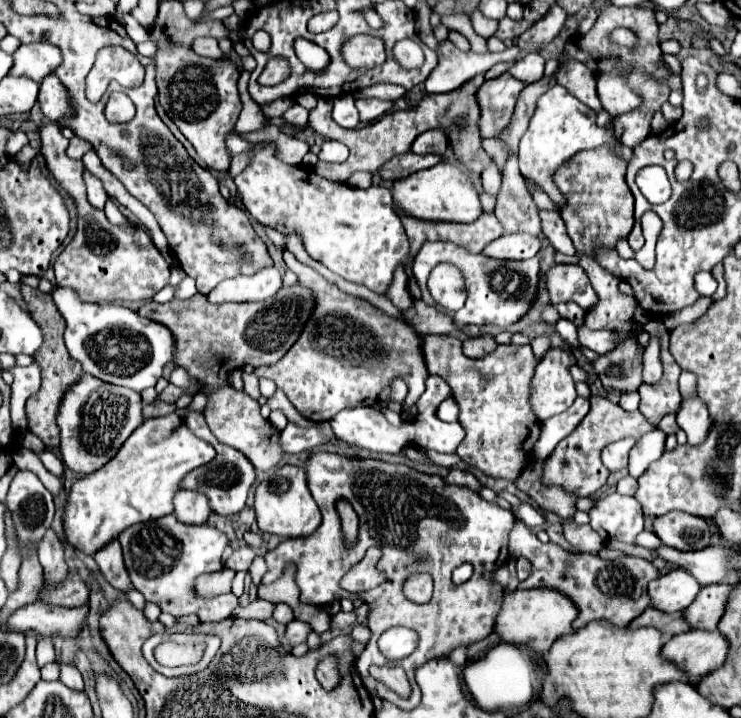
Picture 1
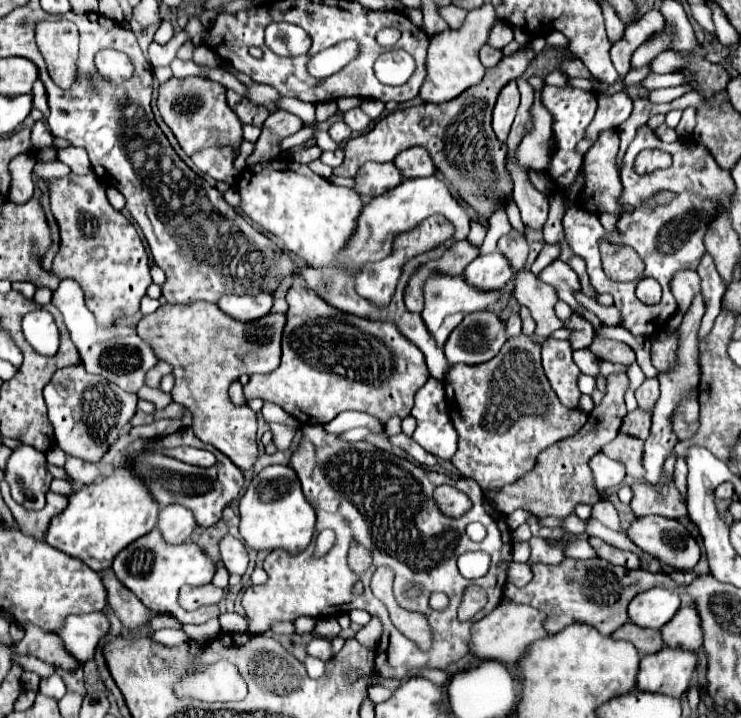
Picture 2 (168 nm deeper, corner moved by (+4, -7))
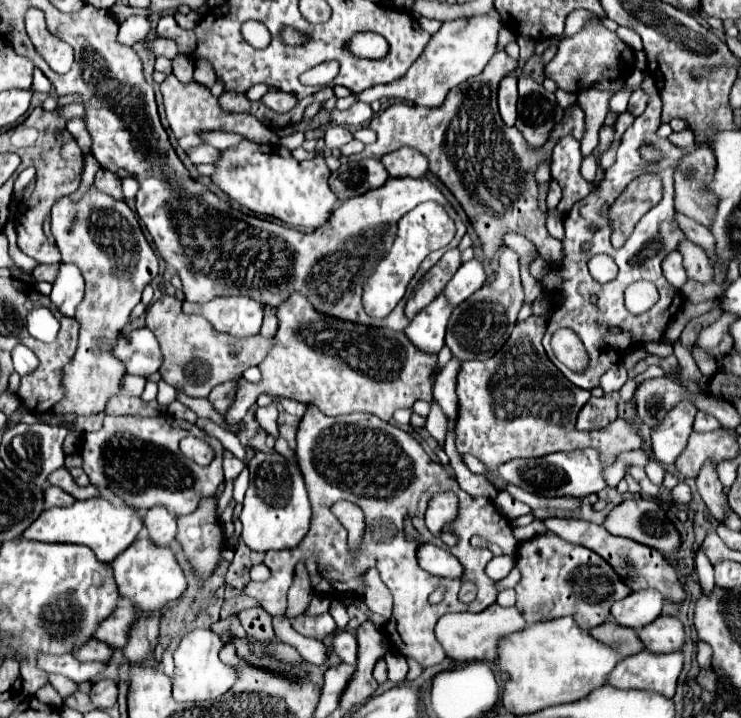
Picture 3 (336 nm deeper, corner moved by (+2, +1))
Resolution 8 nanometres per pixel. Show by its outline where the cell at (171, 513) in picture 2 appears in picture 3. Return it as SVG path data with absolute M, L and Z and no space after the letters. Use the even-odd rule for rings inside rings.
M153 507L143 513L143 527L155 545L167 547L175 539L177 517L173 517L165 507Z

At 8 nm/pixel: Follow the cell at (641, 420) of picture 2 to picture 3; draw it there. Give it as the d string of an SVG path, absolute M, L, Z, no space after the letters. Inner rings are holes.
M531 315L529 319L519 321L519 323L515 325L515 329L513 329L511 337L509 337L507 343L503 345L503 349L501 349L499 353L495 353L495 357L491 357L491 359L487 359L487 361L465 361L463 367L461 367L461 373L459 373L459 377L457 377L457 395L459 395L459 419L457 419L457 423L455 423L455 431L457 431L457 451L459 451L459 453L471 453L471 455L475 455L479 461L483 461L483 463L491 469L491 477L497 481L497 489L501 489L501 487L505 485L505 481L503 481L503 479L499 477L499 473L497 473L497 467L499 467L501 463L509 461L509 459L515 459L515 457L543 457L543 455L549 455L549 453L555 453L555 451L573 451L573 443L575 443L577 449L587 449L587 447L591 447L591 449L599 451L599 455L603 457L603 467L609 467L613 465L619 453L635 449L633 443L639 443L639 447L641 447L641 443L643 443L641 437L639 437L637 425L627 423L625 419L613 421L613 425L611 425L611 427L605 427L603 431L577 431L577 429L575 429L575 415L577 415L577 409L579 409L579 405L581 405L581 389L575 387L575 385L571 385L571 383L565 379L565 375L549 361L549 357L547 357L547 353L545 353L545 349L543 349L543 345L541 345L541 339L543 339L545 331L547 331L547 321L545 321L543 317Z

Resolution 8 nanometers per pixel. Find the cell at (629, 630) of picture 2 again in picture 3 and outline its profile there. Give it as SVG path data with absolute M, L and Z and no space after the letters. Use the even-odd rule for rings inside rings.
M605 621L603 625L595 627L591 631L591 637L597 637L597 641L607 643L607 647L613 647L621 653L621 657L633 655L641 651L641 641L637 637L637 631L629 629L629 627L621 627L615 621Z

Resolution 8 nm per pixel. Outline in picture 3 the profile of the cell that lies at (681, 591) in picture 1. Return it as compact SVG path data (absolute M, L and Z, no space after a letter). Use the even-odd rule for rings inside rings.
M645 589L627 595L611 607L611 619L623 627L641 629L653 623L663 609L663 595L655 589Z

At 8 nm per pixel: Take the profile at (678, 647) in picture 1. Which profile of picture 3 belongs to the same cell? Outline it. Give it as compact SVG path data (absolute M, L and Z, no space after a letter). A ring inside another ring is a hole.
M641 651L637 655L621 659L611 671L611 677L607 677L607 685L619 689L655 689L665 697L673 697L681 669L681 651L665 655Z

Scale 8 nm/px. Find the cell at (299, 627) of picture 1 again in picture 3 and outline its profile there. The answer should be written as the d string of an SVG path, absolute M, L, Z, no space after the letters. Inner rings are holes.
M349 631L337 633L337 635L333 637L333 651L335 651L345 663L355 665L355 663L357 663L357 641L355 641L355 635L351 635Z

